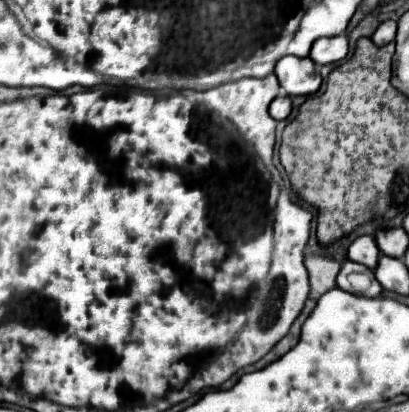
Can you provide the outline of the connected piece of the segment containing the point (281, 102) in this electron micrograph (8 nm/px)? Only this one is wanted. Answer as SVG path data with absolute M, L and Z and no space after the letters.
M278 96L278 98L270 104L270 116L272 116L274 120L284 120L284 118L288 118L290 110L292 110L292 100L290 100L290 96Z

